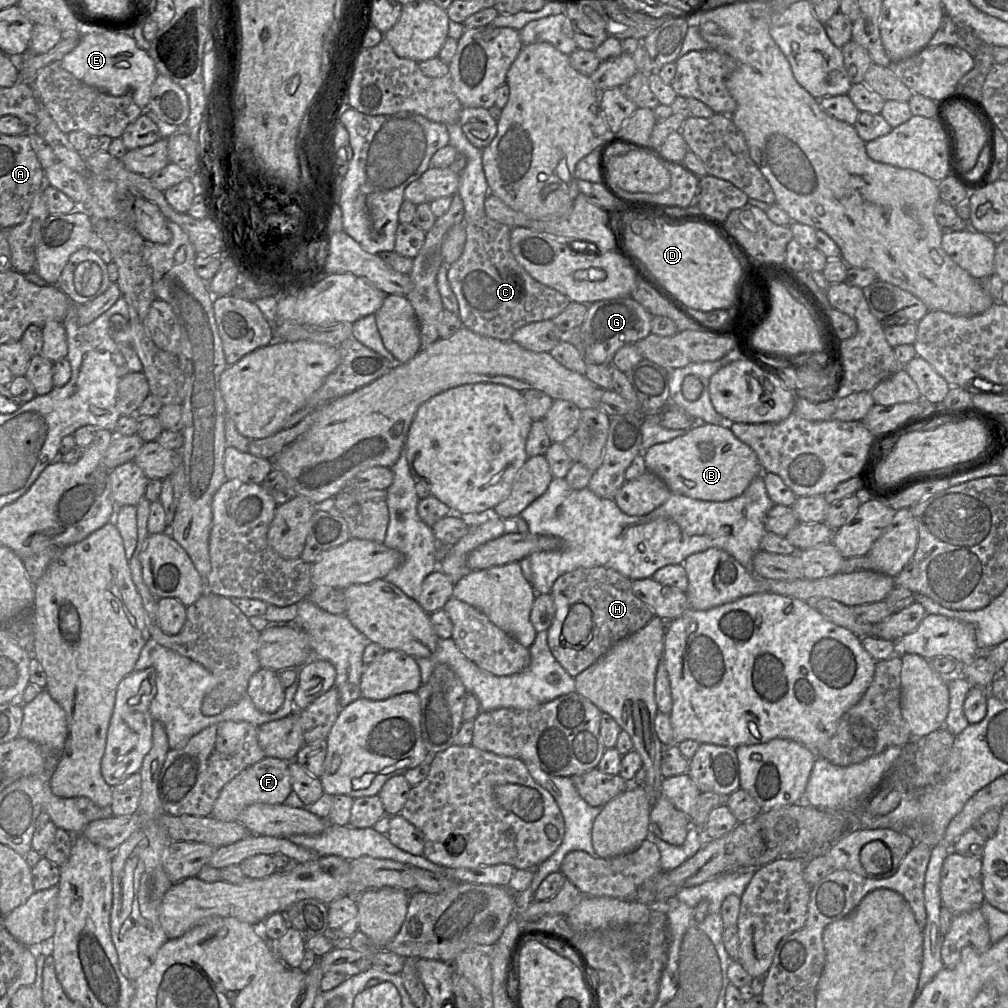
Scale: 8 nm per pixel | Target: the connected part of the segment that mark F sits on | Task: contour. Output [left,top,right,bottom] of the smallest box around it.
[211,757,292,822]

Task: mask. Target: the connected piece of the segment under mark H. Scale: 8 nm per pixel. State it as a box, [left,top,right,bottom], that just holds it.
[548,568,655,678]

